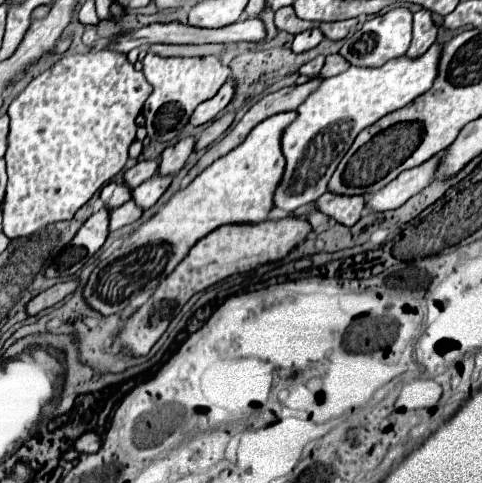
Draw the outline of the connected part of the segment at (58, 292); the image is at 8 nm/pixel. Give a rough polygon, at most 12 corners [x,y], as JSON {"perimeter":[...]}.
{"perimeter":[[76,281],[58,283],[26,303],[28,317],[40,315],[68,293]]}

